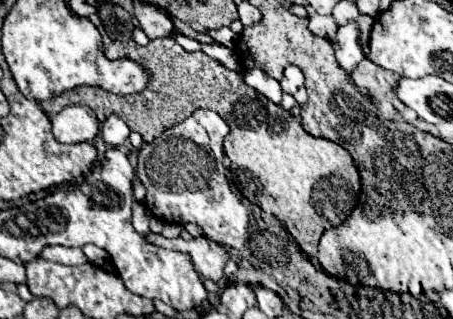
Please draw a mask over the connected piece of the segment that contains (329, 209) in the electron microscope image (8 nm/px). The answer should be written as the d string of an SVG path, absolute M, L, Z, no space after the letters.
M155 39L145 47L137 47L133 41L129 43L121 43L115 41L109 45L107 49L107 59L131 59L137 61L139 65L147 67L151 77L149 83L145 85L145 89L141 93L133 93L133 95L115 95L111 91L105 91L101 87L89 87L89 85L81 85L75 89L69 89L61 95L55 95L49 101L43 101L41 107L49 117L55 117L63 107L67 105L87 105L95 111L97 119L103 123L111 113L119 115L131 131L141 133L145 143L151 143L153 139L157 139L161 135L161 131L175 127L177 123L181 123L183 119L189 117L189 111L199 109L199 107L207 107L215 113L219 113L227 125L231 127L231 131L224 139L225 155L229 157L231 165L231 173L233 173L233 181L235 187L239 183L239 191L243 193L243 197L247 197L265 211L275 215L285 227L287 231L293 235L293 239L297 241L297 245L309 255L309 257L317 257L317 245L321 235L331 229L341 225L351 211L357 205L357 199L361 195L361 179L359 179L359 169L355 165L355 161L351 159L351 155L337 143L327 141L327 139L317 139L313 135L309 135L299 121L295 121L295 117L285 111L283 107L271 103L267 97L263 97L261 93L257 93L253 87L245 85L241 81L241 77L227 69L223 63L219 63L217 59L209 57L203 51L185 51L181 45L177 45L173 39Z

